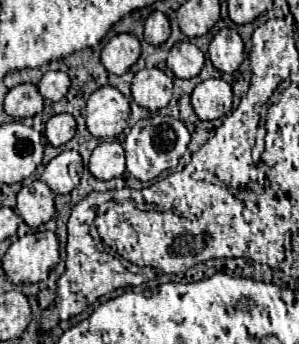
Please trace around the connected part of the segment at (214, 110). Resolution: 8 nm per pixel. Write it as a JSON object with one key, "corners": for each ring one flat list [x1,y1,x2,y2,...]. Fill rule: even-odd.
{"corners":[[207,79,191,95,191,105,201,121,215,121,231,111,231,85,225,79]]}

